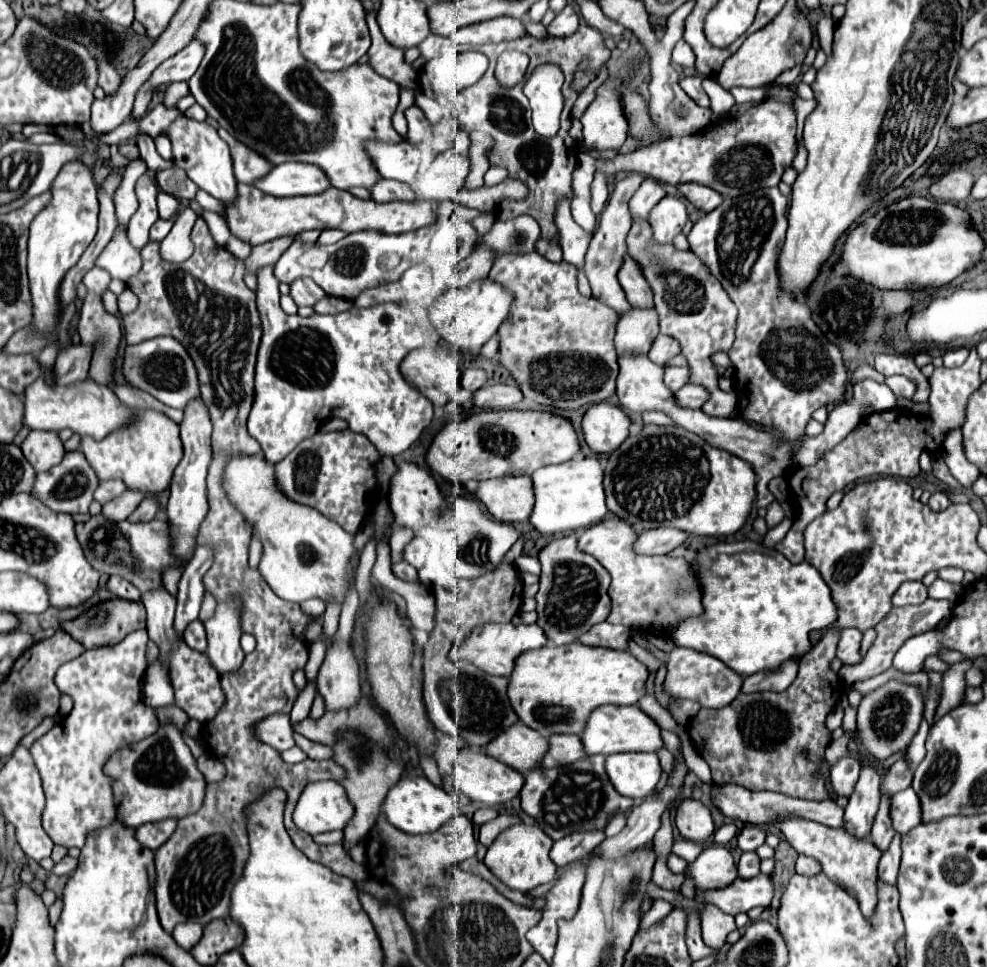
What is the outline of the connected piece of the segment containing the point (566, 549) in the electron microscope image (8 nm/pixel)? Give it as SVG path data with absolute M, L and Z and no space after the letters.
M576 535L550 541L538 555L542 563L540 591L536 593L538 625L554 645L568 645L578 641L590 627L602 623L610 613L610 577L602 565L576 547Z

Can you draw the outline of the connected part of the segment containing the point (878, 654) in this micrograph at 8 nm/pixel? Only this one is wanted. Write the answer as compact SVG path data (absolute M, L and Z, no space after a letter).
M928 599L920 605L912 605L912 607L894 607L882 621L880 625L876 625L876 641L872 643L870 651L864 655L864 661L858 663L858 665L844 665L838 673L840 677L846 681L846 683L856 683L856 681L862 681L862 679L868 679L868 677L874 677L886 669L892 667L892 657L894 653L904 645L906 639L918 635L918 633L926 633L930 629L936 629L936 625L944 619L944 617L950 617L952 615L952 609L954 609L954 603L952 601L936 601L936 599Z

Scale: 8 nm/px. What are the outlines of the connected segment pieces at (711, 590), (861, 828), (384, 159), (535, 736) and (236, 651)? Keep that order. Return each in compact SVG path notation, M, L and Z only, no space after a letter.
M718 543L700 551L694 567L700 571L704 615L684 619L672 641L720 659L740 677L776 671L788 659L802 659L812 649L810 633L822 631L838 619L838 605L828 585L806 561L794 565L782 557L780 563L754 551L732 553L732 547Z
M862 763L860 779L846 805L844 829L856 837L868 837L874 815L880 803L880 769L872 763Z
M368 141L366 149L372 155L378 173L384 179L408 183L412 181L412 177L416 177L416 171L422 161L422 151L416 145L408 141L400 141L396 145L388 145L382 141Z
M522 723L512 725L486 745L486 753L520 773L526 773L536 767L548 749L548 739L540 733L528 729Z
M226 601L216 607L212 619L204 623L208 635L208 649L204 655L210 659L218 675L238 671L244 659L240 649L240 605L236 601Z

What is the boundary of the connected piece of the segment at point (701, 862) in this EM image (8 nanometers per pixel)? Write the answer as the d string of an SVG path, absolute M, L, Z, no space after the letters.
M724 847L704 849L686 871L692 875L698 889L722 889L738 877L734 857Z

